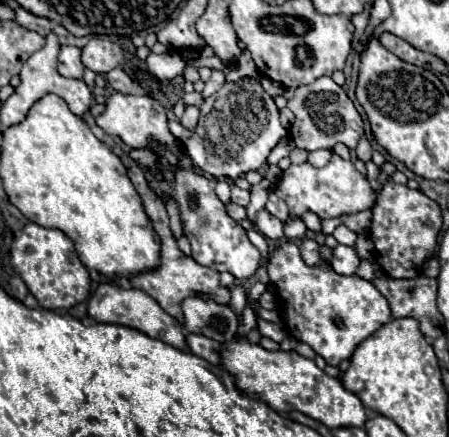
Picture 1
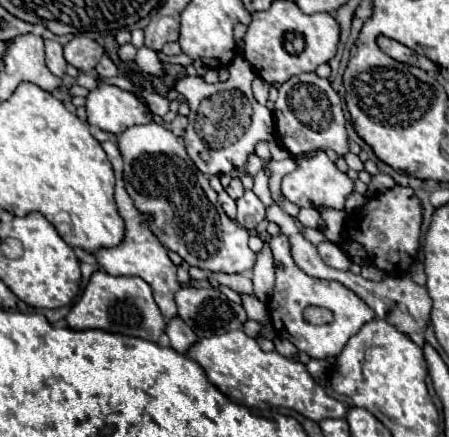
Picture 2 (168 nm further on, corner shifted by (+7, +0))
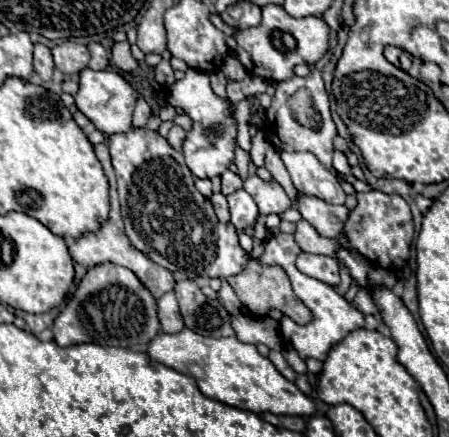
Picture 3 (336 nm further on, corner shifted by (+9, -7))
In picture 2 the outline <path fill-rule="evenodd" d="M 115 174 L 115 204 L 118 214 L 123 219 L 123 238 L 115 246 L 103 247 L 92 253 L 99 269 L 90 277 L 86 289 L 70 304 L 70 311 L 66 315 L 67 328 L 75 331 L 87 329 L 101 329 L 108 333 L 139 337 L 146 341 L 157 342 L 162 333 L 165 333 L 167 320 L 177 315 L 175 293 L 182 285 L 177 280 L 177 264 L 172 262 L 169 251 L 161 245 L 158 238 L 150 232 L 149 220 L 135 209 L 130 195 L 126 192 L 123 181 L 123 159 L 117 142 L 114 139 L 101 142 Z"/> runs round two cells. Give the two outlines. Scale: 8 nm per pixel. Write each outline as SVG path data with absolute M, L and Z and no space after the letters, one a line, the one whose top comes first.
M111 139L101 142L101 146L106 152L115 174L114 198L118 208L118 214L123 219L123 238L115 246L97 249L91 255L96 259L95 261L97 261L99 269L108 272L110 275L134 275L135 277L144 279L150 285L150 288L152 288L154 300L158 304L162 316L170 320L177 315L175 293L182 287L182 285L178 284L177 280L177 264L172 262L171 257L169 257L169 251L150 232L148 218L135 209L130 195L126 192L123 181L123 159L117 142Z
M98 269L90 277L85 288L70 304L70 311L65 320L67 328L75 331L101 329L108 333L139 337L153 342L157 342L162 333L165 333L167 319L162 316L154 300L152 288L141 277L114 276Z

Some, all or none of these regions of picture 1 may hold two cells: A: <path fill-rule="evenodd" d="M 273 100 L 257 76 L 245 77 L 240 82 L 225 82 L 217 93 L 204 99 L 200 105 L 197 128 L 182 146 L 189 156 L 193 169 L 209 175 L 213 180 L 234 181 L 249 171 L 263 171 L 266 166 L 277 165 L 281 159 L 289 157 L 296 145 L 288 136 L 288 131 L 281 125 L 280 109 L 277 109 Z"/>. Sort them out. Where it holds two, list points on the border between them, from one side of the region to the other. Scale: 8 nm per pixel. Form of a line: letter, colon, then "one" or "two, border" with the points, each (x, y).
A: two, border (287, 136), (270, 151), (265, 161), (267, 165)

